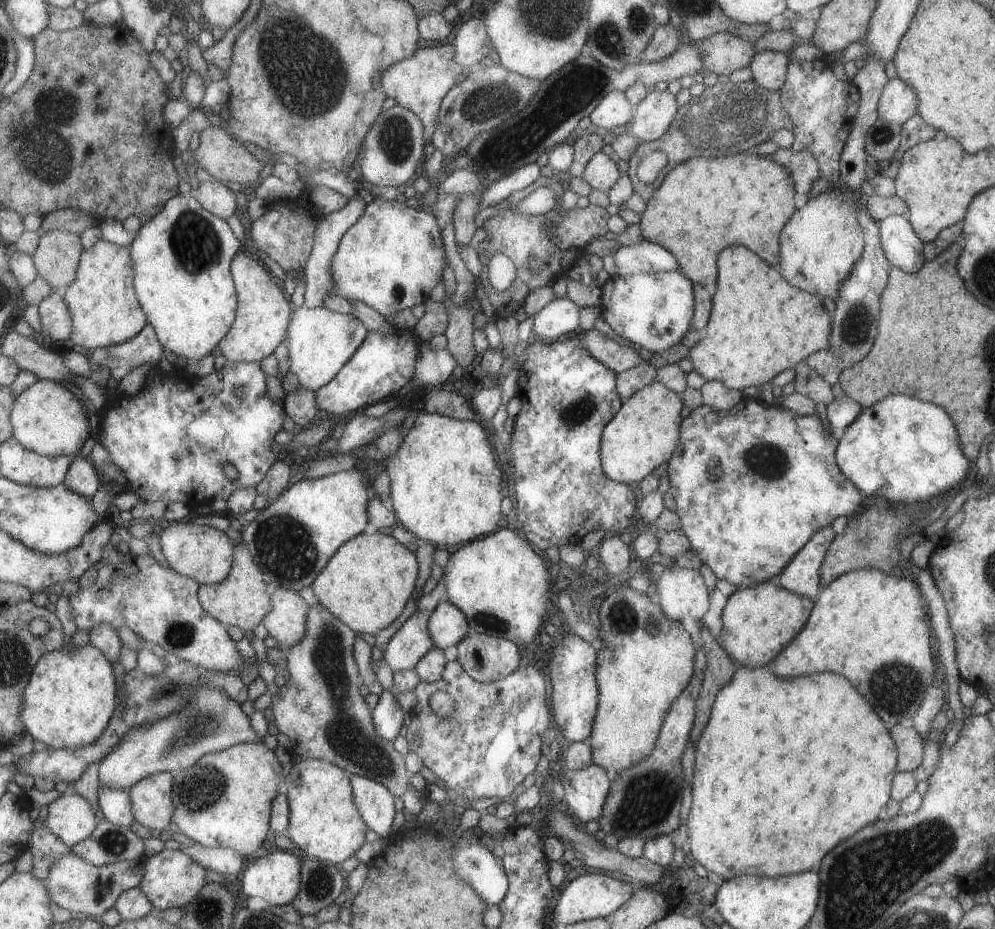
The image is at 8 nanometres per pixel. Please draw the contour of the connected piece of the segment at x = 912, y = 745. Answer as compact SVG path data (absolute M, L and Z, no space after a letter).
M908 724L891 728L891 738L896 748L897 771L913 771L921 763L923 744L919 734Z

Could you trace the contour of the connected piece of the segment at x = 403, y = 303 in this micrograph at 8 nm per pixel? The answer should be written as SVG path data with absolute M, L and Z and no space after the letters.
M376 198L363 208L363 214L339 238L339 246L331 256L331 288L327 288L327 294L367 304L385 320L391 320L395 312L423 305L430 298L429 293L441 281L445 259L439 226L429 209Z

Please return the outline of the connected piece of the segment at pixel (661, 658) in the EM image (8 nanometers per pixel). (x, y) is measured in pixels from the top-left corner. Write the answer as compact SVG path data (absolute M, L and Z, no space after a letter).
M625 584L607 590L607 598L598 612L601 647L596 651L597 708L587 743L592 765L605 771L613 768L621 772L651 754L669 706L683 692L693 675L695 650L679 621L665 618L651 598Z

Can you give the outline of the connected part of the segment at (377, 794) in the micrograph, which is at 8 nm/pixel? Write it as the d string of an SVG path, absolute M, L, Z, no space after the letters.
M348 775L352 802L367 829L378 837L392 838L391 824L395 811L393 796L375 780Z

